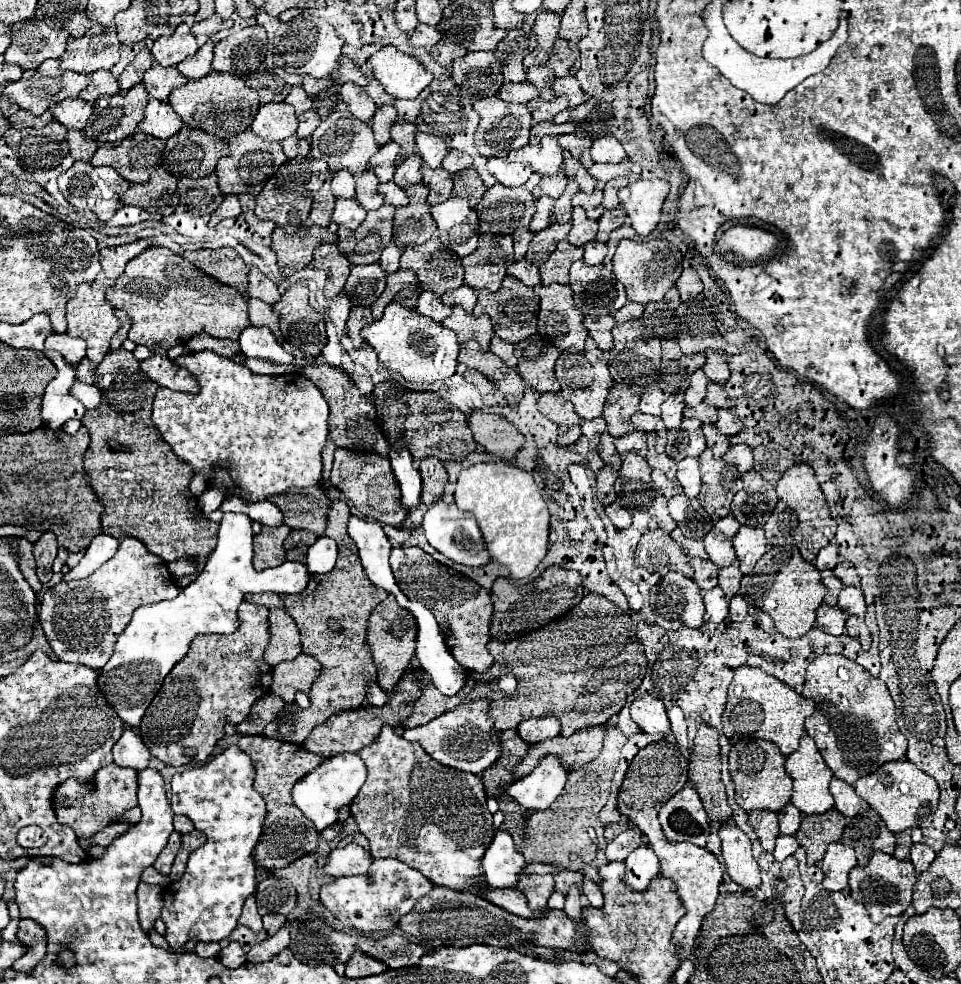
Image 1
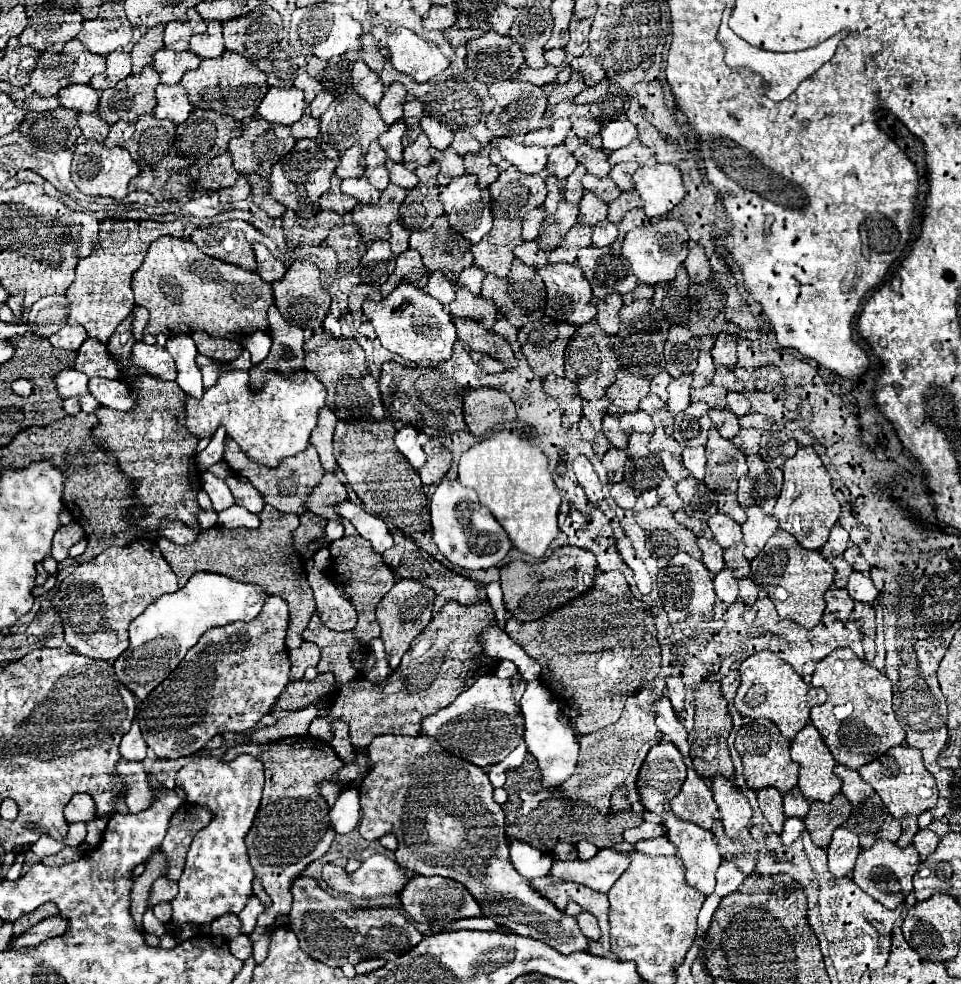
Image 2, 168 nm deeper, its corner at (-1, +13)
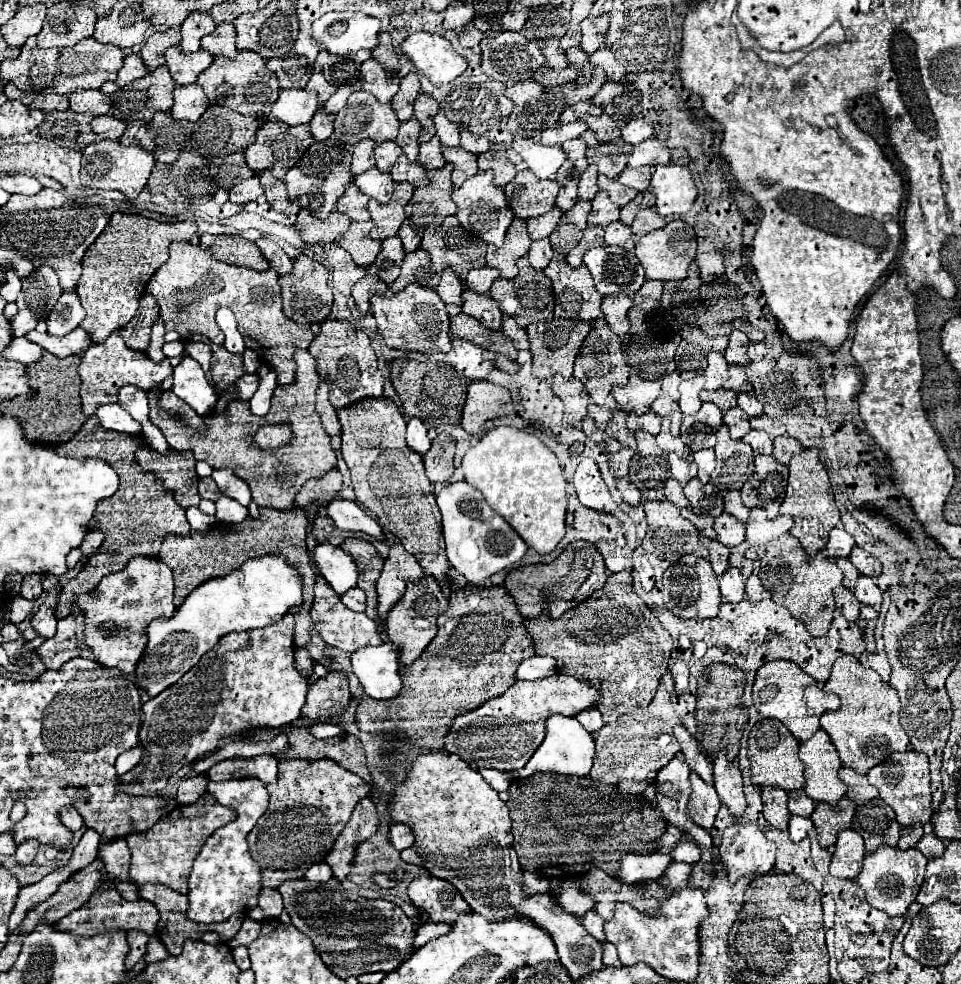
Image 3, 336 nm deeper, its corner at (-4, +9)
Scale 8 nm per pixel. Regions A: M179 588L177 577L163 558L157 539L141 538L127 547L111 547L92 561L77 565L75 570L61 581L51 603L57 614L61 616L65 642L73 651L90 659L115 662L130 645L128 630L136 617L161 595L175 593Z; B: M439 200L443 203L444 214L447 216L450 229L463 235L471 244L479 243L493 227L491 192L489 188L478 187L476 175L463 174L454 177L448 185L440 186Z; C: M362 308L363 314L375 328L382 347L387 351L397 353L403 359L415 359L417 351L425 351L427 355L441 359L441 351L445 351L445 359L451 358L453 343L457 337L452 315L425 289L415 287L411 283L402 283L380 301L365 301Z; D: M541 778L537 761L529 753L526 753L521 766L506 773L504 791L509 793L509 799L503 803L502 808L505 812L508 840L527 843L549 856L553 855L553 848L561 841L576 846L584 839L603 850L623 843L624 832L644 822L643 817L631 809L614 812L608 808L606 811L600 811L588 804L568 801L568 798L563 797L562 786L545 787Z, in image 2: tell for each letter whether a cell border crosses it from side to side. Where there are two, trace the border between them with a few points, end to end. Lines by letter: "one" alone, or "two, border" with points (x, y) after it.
A: one
B: one
C: one
D: one

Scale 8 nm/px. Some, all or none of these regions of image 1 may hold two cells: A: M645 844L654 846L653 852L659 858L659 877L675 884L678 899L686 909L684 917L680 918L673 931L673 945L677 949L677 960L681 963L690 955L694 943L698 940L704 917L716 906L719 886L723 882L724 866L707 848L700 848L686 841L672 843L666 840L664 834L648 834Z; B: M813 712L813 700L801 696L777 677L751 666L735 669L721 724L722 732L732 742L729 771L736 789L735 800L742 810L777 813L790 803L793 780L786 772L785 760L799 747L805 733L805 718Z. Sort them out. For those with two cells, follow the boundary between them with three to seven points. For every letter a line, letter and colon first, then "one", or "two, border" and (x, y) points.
A: one
B: two, border (732, 745), (743, 738), (763, 738), (770, 740), (785, 757)

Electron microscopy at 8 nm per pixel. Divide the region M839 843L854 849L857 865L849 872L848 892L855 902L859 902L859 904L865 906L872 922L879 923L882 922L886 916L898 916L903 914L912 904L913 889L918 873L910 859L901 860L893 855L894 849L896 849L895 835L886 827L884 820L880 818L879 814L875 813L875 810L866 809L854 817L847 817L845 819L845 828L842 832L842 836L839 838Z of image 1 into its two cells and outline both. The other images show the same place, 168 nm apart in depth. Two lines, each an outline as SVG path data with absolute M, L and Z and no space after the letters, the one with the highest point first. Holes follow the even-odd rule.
M866 809L845 819L839 843L854 849L857 865L865 865L875 852L893 855L896 838L875 810Z
M875 852L865 865L856 865L849 872L848 892L855 902L865 906L872 922L879 923L886 916L898 916L912 904L914 884L917 870L910 859L901 860L894 855Z

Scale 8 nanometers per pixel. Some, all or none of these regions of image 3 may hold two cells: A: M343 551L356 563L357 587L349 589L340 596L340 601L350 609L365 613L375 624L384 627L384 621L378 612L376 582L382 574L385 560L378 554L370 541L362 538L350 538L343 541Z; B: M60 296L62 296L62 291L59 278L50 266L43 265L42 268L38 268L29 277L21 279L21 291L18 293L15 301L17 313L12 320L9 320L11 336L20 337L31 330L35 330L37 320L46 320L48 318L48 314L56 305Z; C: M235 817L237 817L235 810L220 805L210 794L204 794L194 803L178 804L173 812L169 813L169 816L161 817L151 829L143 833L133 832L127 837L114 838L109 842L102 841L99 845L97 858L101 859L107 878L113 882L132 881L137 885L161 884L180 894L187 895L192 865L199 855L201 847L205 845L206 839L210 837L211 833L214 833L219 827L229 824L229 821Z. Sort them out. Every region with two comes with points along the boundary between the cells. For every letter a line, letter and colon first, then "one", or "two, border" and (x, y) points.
A: two, border (357, 585), (365, 594), (365, 608), (363, 612)
B: one
C: two, border (125, 837), (125, 843), (130, 853), (129, 880)

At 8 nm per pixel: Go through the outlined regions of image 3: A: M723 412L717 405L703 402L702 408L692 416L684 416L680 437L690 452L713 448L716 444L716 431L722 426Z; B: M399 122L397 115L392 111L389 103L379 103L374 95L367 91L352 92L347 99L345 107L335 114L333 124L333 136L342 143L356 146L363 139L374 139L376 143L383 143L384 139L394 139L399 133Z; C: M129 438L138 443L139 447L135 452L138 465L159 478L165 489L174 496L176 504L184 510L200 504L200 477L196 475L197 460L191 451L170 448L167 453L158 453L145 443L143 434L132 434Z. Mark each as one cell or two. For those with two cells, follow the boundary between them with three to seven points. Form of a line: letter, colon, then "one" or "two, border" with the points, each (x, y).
A: one
B: one
C: one

